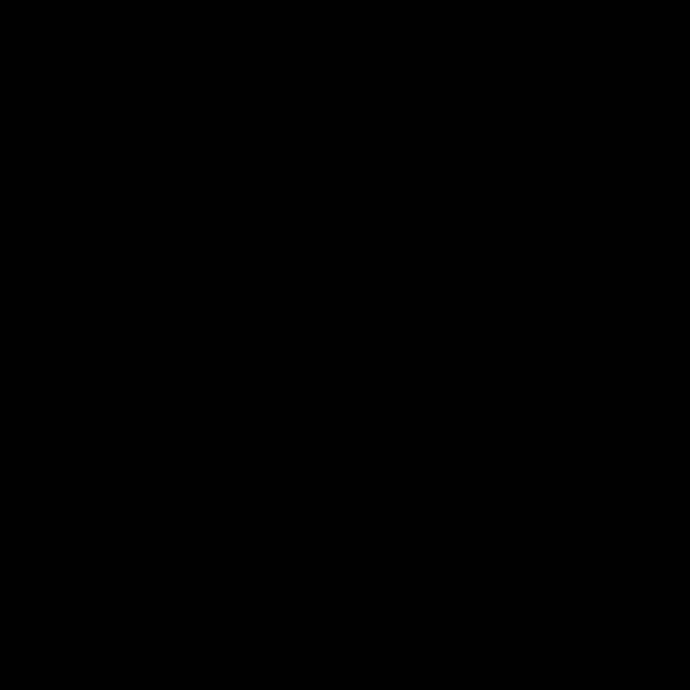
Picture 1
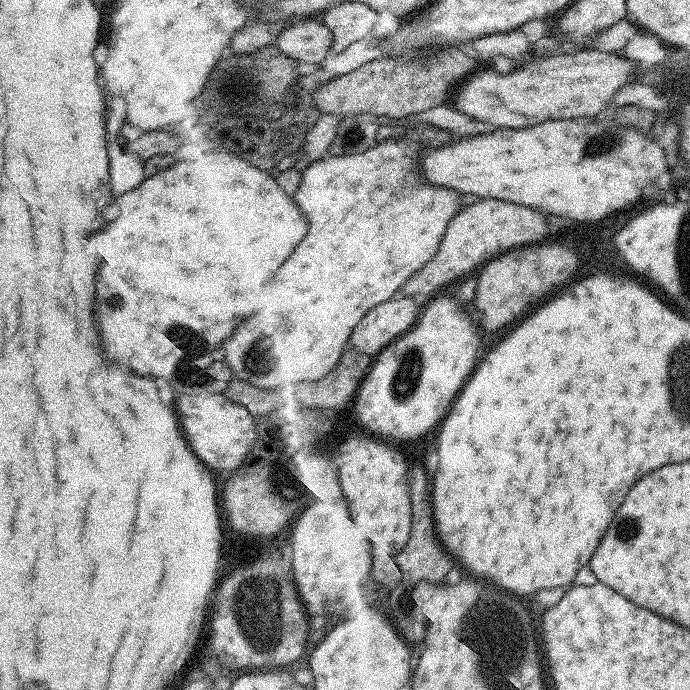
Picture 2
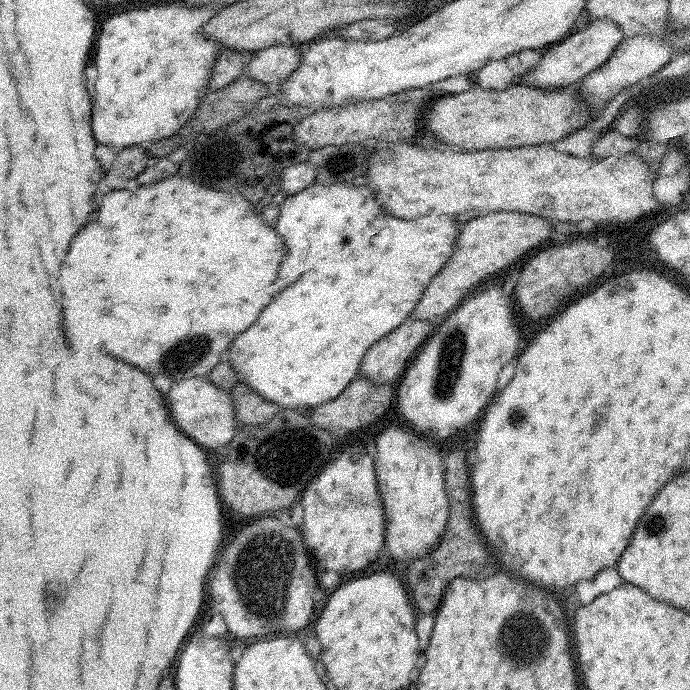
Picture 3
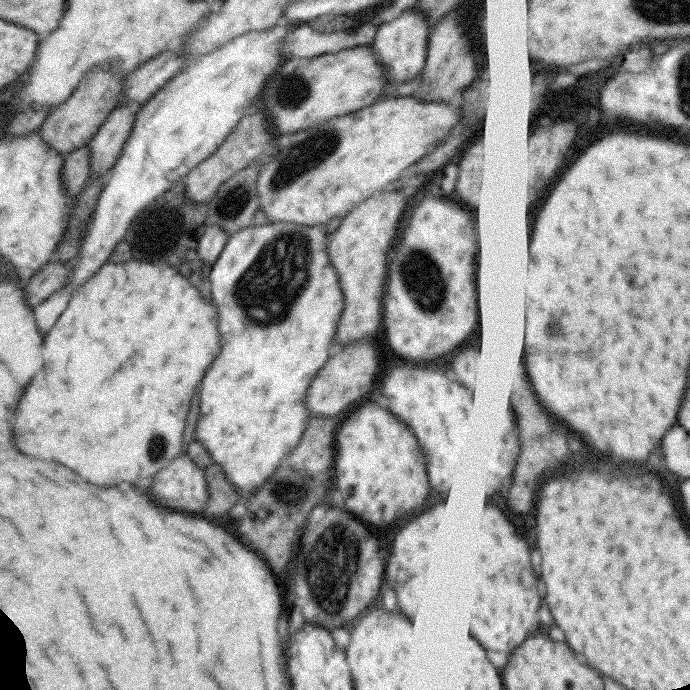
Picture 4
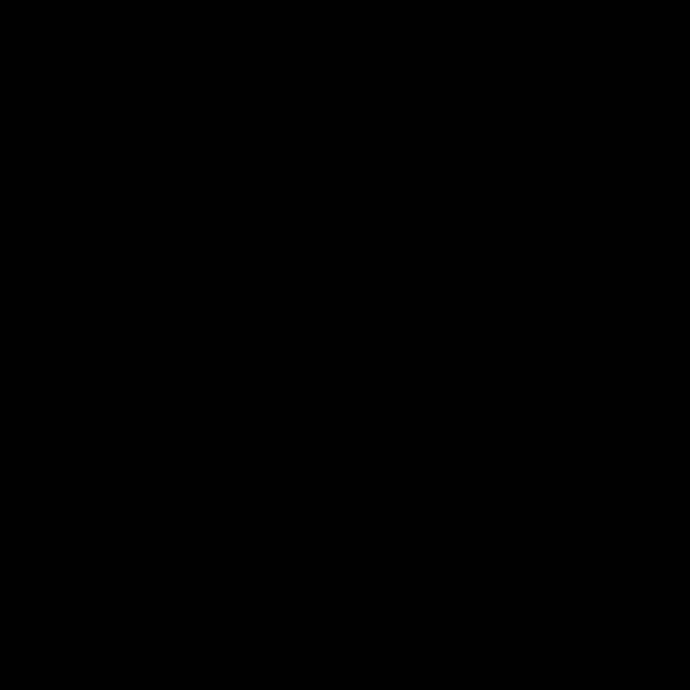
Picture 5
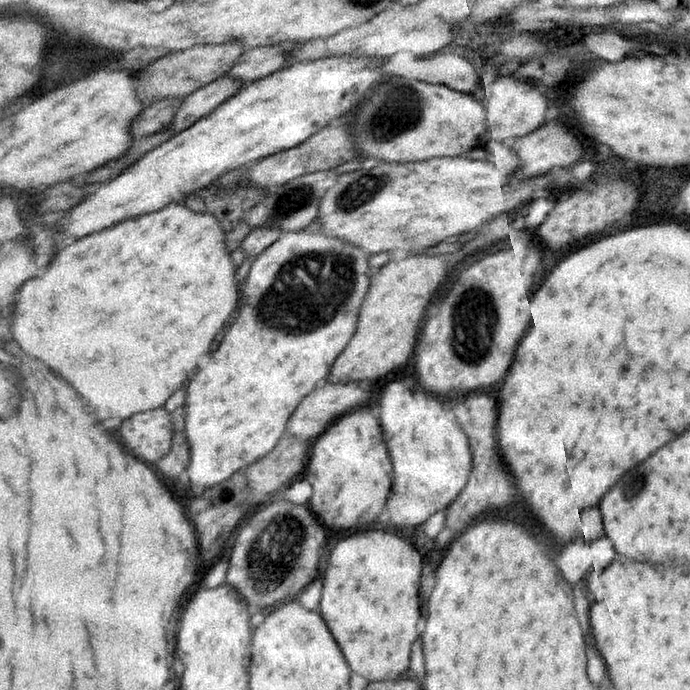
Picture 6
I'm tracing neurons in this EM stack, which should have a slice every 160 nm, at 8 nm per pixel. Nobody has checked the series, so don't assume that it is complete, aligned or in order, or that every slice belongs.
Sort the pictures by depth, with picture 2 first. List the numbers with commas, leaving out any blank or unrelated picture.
2, 3, 4, 6

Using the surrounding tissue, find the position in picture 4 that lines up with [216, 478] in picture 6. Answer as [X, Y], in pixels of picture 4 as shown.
[254, 507]

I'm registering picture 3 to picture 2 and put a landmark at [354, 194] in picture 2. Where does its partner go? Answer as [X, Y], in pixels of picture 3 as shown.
[352, 215]

